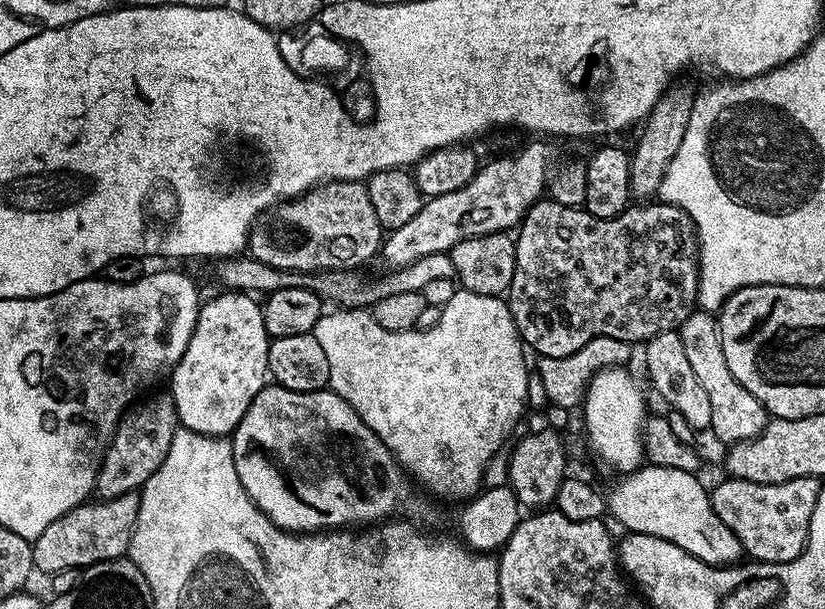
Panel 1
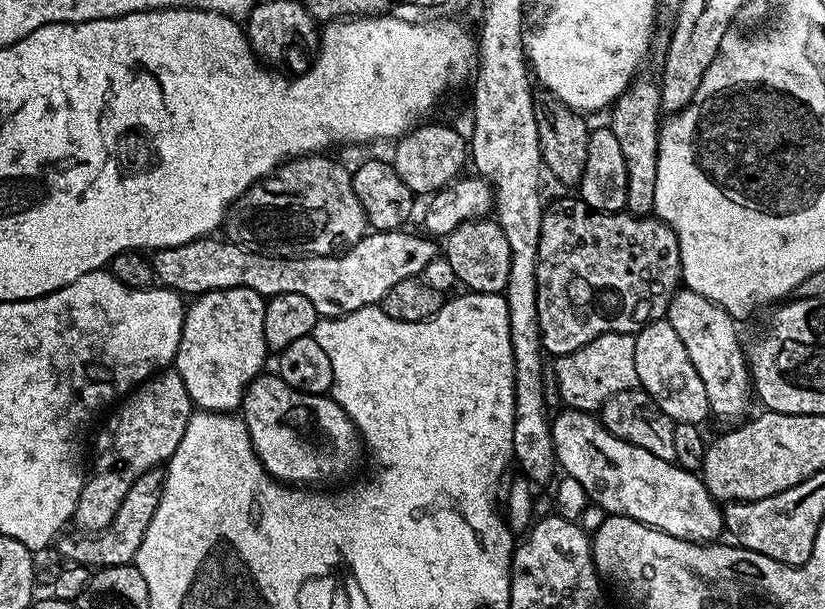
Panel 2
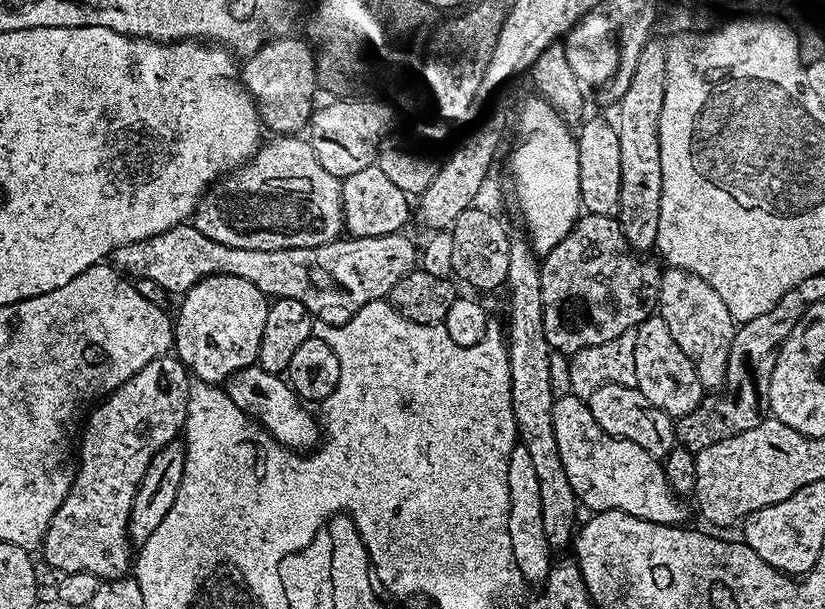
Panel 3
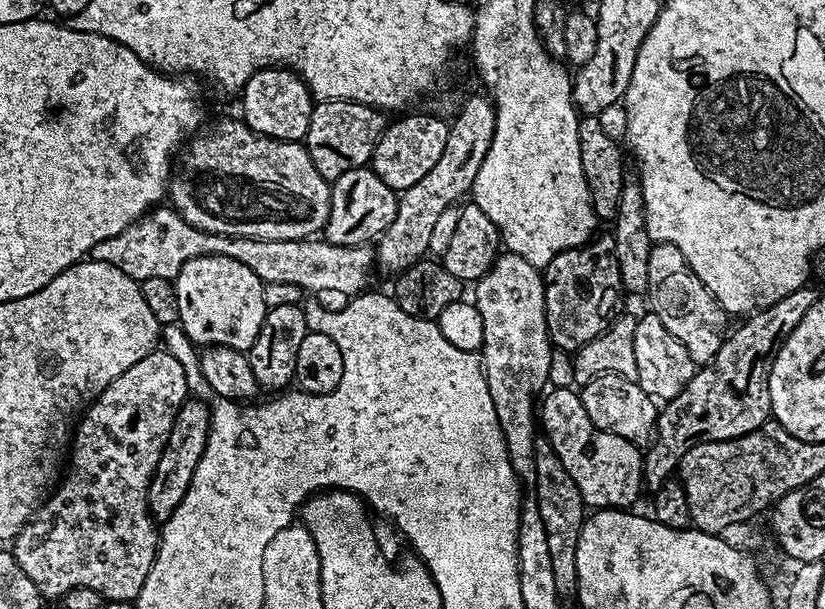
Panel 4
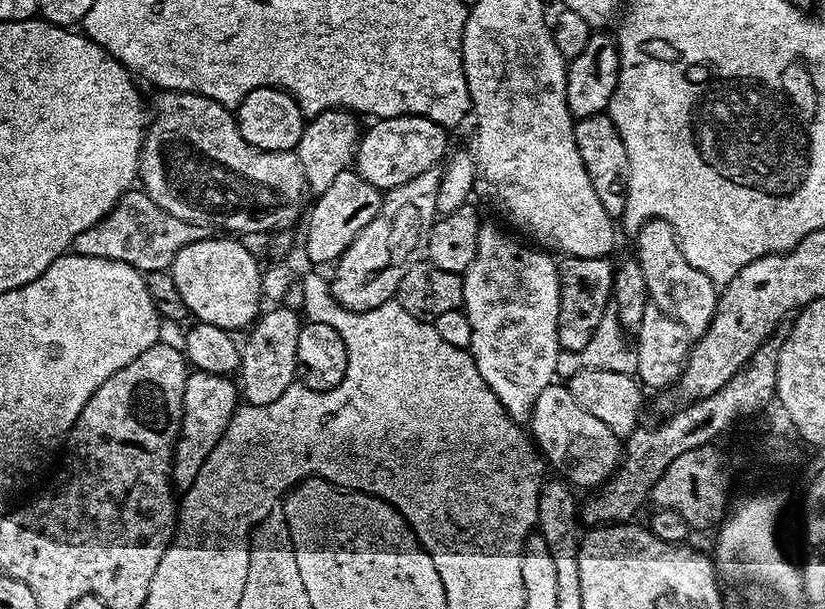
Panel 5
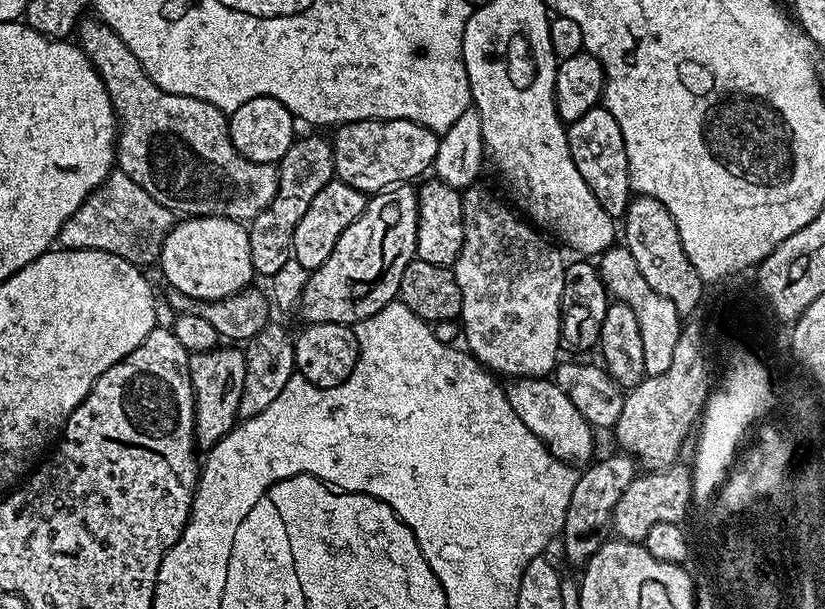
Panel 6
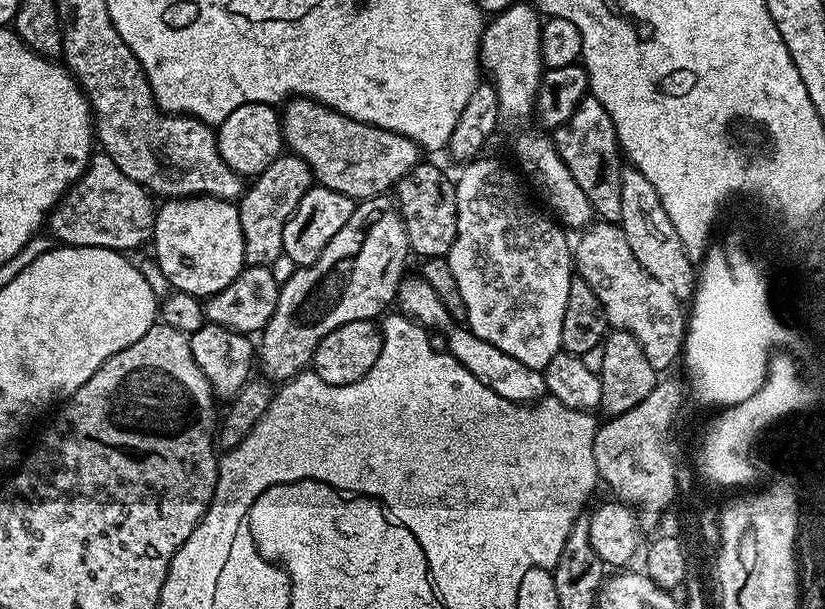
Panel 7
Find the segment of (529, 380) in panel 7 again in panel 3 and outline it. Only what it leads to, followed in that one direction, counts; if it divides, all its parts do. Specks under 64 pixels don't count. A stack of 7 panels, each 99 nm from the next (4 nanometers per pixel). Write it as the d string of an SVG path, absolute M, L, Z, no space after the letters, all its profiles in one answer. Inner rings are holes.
M573 395L556 398L552 407L554 414L554 438L558 438L558 454L562 454L562 466L566 470L566 478L570 478L570 486L574 486L574 494L581 505L595 514L606 510L622 510L626 514L634 514L634 518L646 518L659 524L683 525L685 501L669 488L661 461L655 456L646 454L642 446L634 446L634 442L623 440L617 436L607 436L598 422L594 422L594 414L590 414L587 403Z

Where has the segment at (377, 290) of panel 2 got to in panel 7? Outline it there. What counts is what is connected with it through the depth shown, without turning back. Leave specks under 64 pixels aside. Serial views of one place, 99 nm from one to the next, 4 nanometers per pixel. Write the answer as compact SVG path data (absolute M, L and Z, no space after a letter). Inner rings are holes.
M97 151L92 159L88 161L88 168L85 170L84 175L65 192L59 204L48 213L46 217L46 228L47 231L52 231L52 236L56 239L56 242L69 248L109 248L121 254L128 254L131 253L131 248L140 248L143 244L147 245L152 239L152 227L156 221L156 213L154 211L154 203L152 204L151 199L153 200L153 197L150 195L147 188L143 188L138 182L126 178L126 174L122 174L122 170L118 170L118 166L114 166L114 162L109 156L104 152Z

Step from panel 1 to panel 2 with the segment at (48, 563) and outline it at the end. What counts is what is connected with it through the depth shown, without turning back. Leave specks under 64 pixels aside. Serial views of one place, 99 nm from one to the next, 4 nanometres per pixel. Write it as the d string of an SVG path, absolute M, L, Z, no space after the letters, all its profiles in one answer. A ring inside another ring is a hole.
M154 467L146 474L142 474L126 490L126 498L122 498L122 506L118 506L118 514L95 538L89 538L83 531L72 530L72 533L61 535L58 540L60 552L65 556L69 565L82 564L92 570L122 566L135 561L138 546L142 546L142 538L146 538L146 529L154 519L154 510L158 510L158 502L162 502L164 493L164 472Z

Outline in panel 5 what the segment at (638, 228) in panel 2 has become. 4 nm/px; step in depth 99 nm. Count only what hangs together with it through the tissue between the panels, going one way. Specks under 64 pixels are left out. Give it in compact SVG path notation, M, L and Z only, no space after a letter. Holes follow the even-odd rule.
M566 256L559 261L560 305L558 306L558 342L561 349L581 352L590 341L591 335L602 319L603 311L612 300L612 273L614 264L611 259L578 258Z

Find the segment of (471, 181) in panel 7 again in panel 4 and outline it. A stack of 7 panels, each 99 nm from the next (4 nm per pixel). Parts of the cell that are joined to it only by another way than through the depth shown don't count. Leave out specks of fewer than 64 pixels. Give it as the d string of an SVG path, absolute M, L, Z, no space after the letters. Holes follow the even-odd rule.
M505 251L497 256L496 261L490 266L490 270L481 280L475 281L476 296L474 295L474 303L478 314L482 314L482 363L484 373L486 374L486 386L490 386L490 398L494 398L494 410L498 414L498 422L500 429L504 435L506 442L506 454L510 458L510 466L514 466L517 476L521 481L532 482L536 479L536 471L534 470L534 454L536 453L536 441L538 439L538 396L536 400L536 391L540 387L547 385L548 375L550 374L551 356L554 351L552 339L548 337L548 327L546 326L546 298L544 297L544 278L541 269L530 266L530 262L526 262L526 258L518 258L518 254Z

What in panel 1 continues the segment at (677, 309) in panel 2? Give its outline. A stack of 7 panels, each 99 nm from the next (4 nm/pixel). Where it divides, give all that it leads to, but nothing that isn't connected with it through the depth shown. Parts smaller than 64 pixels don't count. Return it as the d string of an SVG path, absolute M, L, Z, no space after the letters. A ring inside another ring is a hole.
M697 310L691 312L678 329L682 338L682 346L686 349L686 359L694 369L702 390L710 398L710 432L724 443L731 446L743 440L752 440L759 432L763 432L770 419L770 413L764 408L734 374L730 374L730 366L726 366L726 354L722 354L722 338L717 317L711 312Z

